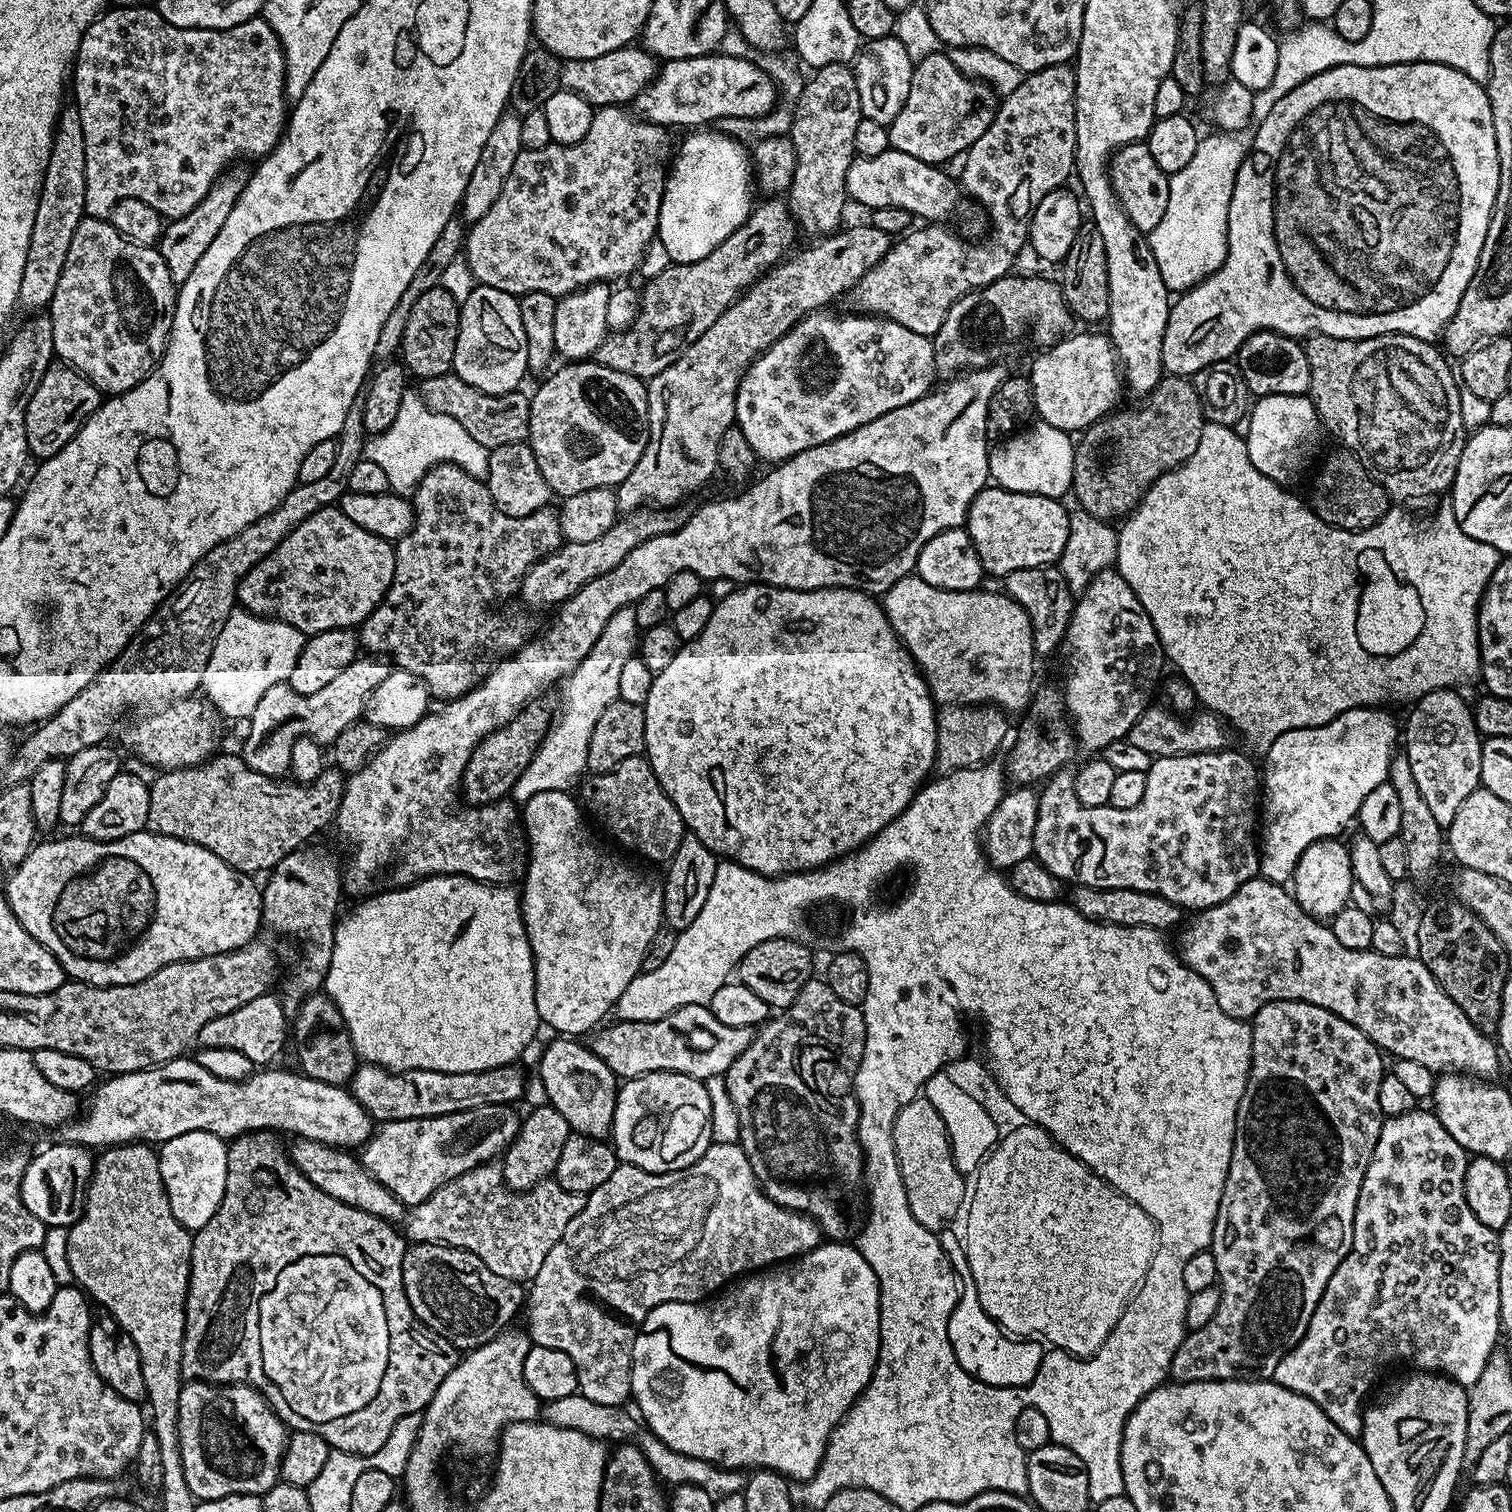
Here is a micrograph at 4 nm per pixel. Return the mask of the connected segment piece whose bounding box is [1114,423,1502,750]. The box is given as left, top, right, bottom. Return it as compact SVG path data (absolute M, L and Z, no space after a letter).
M1205 423L1198 450L1190 454L1185 464L1163 472L1141 496L1134 511L1123 521L1125 524L1118 528L1115 571L1126 578L1130 590L1138 594L1138 602L1142 602L1146 614L1150 614L1150 622L1154 622L1167 663L1171 667L1173 664L1177 668L1175 671L1188 681L1197 701L1235 731L1237 728L1250 747L1266 750L1290 730L1329 724L1355 708L1384 706L1387 700L1415 702L1428 692L1436 692L1439 688L1452 690L1463 680L1477 679L1480 676L1480 635L1476 615L1480 612L1480 600L1500 564L1502 553L1494 546L1486 546L1486 542L1470 538L1470 534L1458 526L1452 505L1448 502L1441 503L1431 513L1432 520L1420 520L1417 524L1414 517L1404 516L1400 509L1403 507L1392 506L1378 523L1360 532L1330 526L1315 516L1301 497L1299 500L1291 496L1285 485L1266 478L1266 474L1250 462L1245 437L1236 431L1235 427Z

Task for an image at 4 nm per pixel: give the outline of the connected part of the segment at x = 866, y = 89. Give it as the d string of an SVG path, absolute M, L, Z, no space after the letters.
M895 34L867 41L854 61L861 117L870 122L892 124L906 102L906 94L910 94L913 67L910 54L906 54L906 46L902 46Z

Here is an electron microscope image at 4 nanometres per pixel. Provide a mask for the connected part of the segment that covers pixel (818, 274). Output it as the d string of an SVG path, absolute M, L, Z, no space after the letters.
M864 222L857 228L845 227L843 230L837 230L831 234L825 235L817 244L812 244L809 248L804 248L797 254L796 260L791 258L785 259L783 262L776 265L775 268L764 273L751 289L745 291L740 299L733 302L723 314L718 318L718 322L714 322L714 326L710 326L710 330L706 330L706 334L702 334L702 338L698 338L694 343L687 345L684 351L676 357L676 361L670 366L666 366L666 370L662 370L662 374L652 377L647 381L648 386L648 441L646 442L646 450L642 450L642 458L638 458L638 466L634 466L634 470L630 470L630 474L626 474L626 478L615 489L616 506L621 513L627 514L634 512L638 508L643 508L645 505L655 506L658 508L668 508L669 506L679 505L679 500L687 498L691 492L696 492L712 475L717 475L718 472L718 442L722 442L722 434L726 434L728 428L733 427L736 418L736 391L740 385L740 380L748 371L748 367L752 365L752 361L757 360L766 349L774 342L778 342L778 338L782 338L782 334L789 332L795 324L798 323L803 316L808 316L810 313L817 310L824 310L829 307L831 300L836 300L840 295L849 293L853 286L861 280L863 276L869 272L879 260L888 253L892 247L893 237L887 236L882 230L873 228L871 223Z

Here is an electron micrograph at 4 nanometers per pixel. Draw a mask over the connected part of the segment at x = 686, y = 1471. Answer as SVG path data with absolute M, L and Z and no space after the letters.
M582 1395L567 1396L557 1400L547 1401L542 1408L542 1416L547 1423L559 1428L569 1428L584 1432L588 1436L595 1436L605 1442L628 1441L636 1444L643 1452L643 1456L651 1464L657 1477L663 1478L665 1483L678 1485L692 1483L692 1485L704 1488L715 1500L724 1499L727 1496L737 1495L744 1486L745 1475L737 1469L721 1468L720 1465L708 1463L702 1459L694 1459L693 1456L684 1455L681 1452L669 1448L661 1439L649 1431L638 1419L620 1406L602 1406L598 1402L590 1402L590 1398Z

